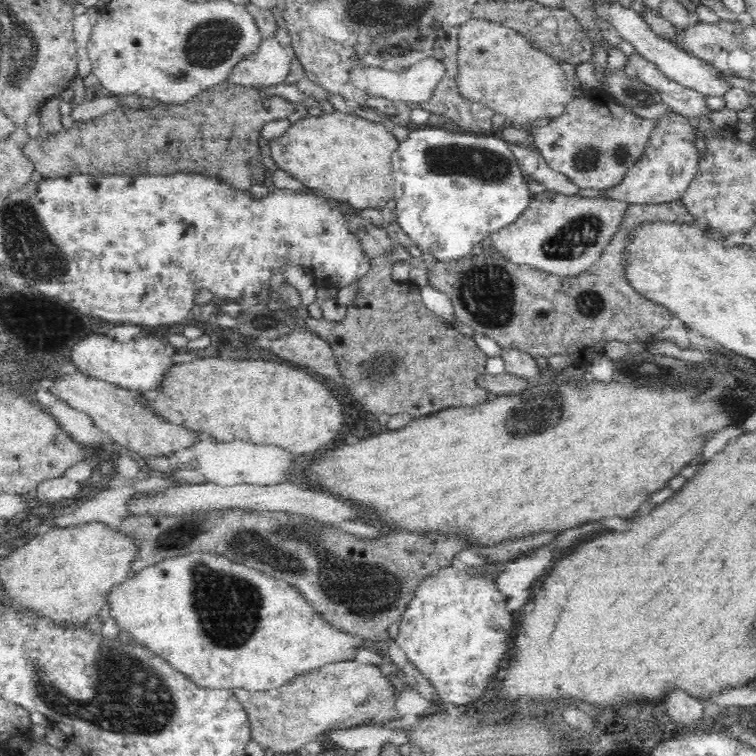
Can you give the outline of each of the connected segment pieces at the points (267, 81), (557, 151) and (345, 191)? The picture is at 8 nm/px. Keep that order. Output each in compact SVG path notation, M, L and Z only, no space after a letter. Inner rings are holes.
M276 38L262 39L253 53L237 62L226 83L246 87L281 84L290 73L291 57Z
M600 88L585 90L582 98L570 102L562 116L546 126L534 127L531 147L538 150L552 170L562 173L580 188L616 188L628 170L647 154L657 120L641 118L620 107L615 98Z
M342 112L318 117L309 114L291 124L282 136L270 141L271 157L278 168L304 187L358 210L382 210L395 196L391 159L398 148L399 142L379 119Z

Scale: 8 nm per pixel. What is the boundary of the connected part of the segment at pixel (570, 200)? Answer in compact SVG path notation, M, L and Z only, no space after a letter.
M548 190L533 195L527 210L514 224L492 234L488 247L520 266L528 265L556 276L580 276L602 256L628 205L628 202L612 198L564 196Z

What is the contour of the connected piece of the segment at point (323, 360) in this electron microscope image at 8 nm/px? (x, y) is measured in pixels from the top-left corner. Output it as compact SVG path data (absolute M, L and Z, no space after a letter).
M296 330L288 336L270 340L269 349L288 364L304 365L326 378L342 381L332 347L309 330Z

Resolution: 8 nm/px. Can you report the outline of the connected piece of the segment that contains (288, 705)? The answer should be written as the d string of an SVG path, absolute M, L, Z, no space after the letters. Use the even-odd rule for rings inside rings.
M357 661L331 662L317 669L305 670L291 678L284 686L262 692L252 692L242 688L233 689L234 698L242 705L247 714L251 740L257 742L265 751L288 753L303 747L306 742L319 738L328 729L345 729L364 722L395 720L392 686L382 673L381 666L361 664Z

